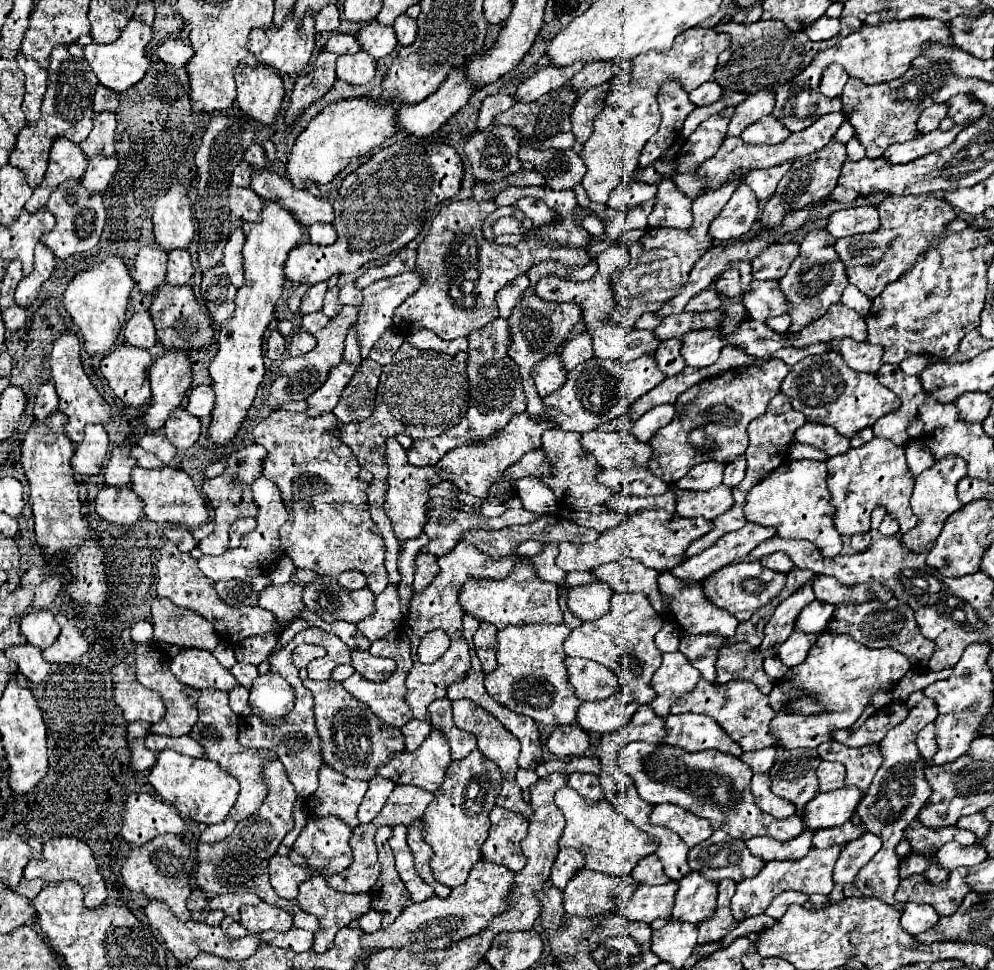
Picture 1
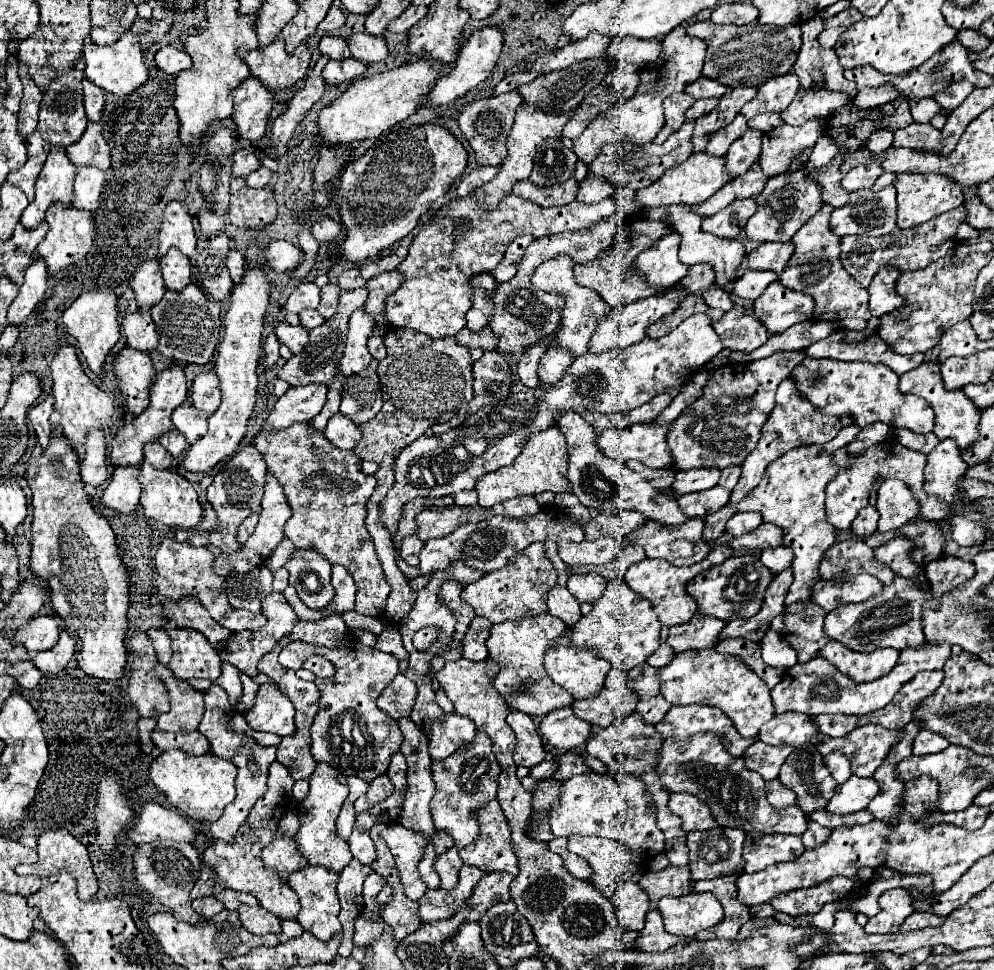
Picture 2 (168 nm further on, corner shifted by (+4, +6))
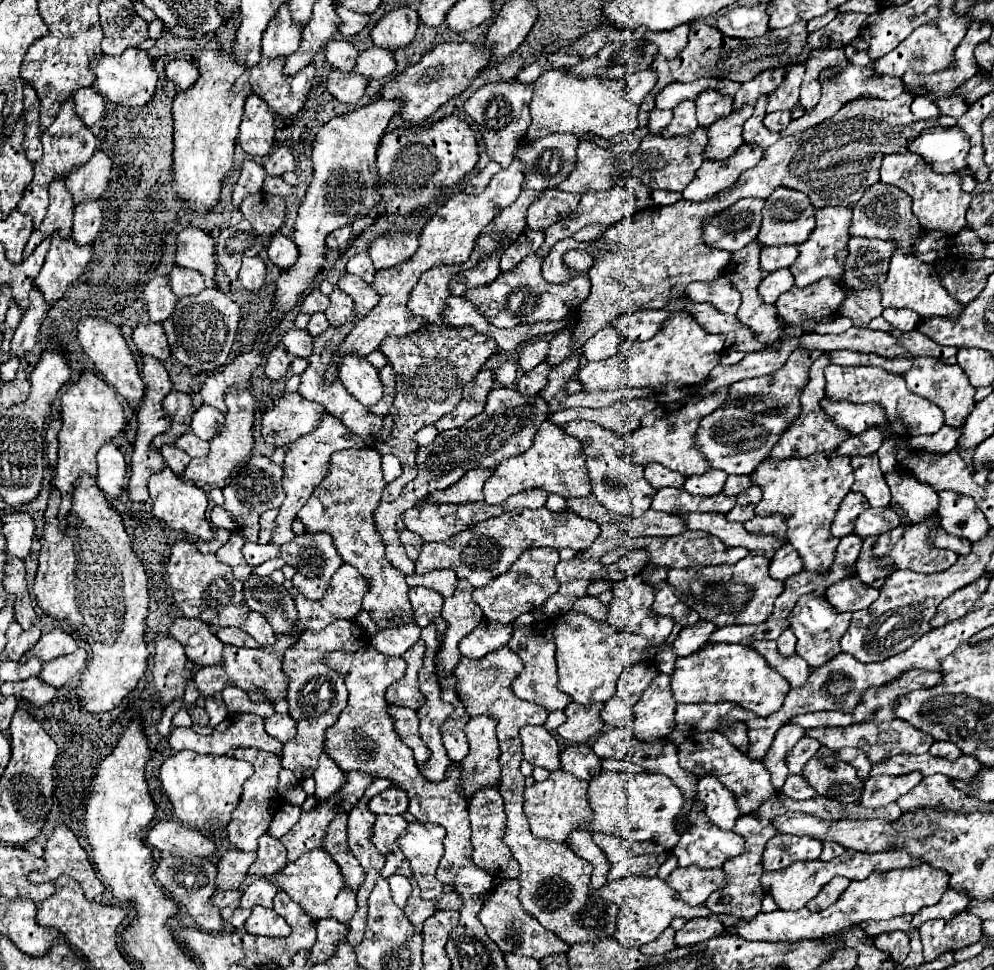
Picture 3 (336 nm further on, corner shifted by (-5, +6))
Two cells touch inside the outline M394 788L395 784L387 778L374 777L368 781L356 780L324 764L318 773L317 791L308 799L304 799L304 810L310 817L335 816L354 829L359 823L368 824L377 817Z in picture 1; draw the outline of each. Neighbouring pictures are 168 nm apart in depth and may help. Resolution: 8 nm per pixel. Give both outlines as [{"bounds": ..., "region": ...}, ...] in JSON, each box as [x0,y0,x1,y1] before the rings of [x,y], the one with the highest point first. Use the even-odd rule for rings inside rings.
[{"bounds":[304,764,368,829],"region":[[[324,764],[318,773],[318,788],[308,799],[304,799],[304,810],[310,817],[335,816],[352,829],[358,826],[358,809],[360,802],[365,798],[368,790],[368,781],[348,778],[337,772],[328,764]]]},{"bounds":[358,777,395,824],"region":[[[374,777],[368,780],[368,790],[365,798],[360,802],[358,809],[358,820],[362,824],[372,822],[377,814],[381,812],[385,802],[390,798],[391,792],[395,788],[395,784],[387,778]]]}]

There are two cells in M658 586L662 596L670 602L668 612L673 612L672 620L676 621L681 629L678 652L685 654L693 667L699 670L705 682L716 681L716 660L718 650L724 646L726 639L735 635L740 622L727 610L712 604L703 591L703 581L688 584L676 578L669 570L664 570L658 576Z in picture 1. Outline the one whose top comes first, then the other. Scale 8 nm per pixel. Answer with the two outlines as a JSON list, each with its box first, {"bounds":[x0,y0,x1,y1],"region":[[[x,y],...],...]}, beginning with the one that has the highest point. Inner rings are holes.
[{"bounds":[658,570,740,639],"region":[[[664,570],[658,576],[658,586],[662,596],[670,602],[668,612],[673,612],[672,620],[679,625],[681,632],[689,635],[714,634],[718,638],[729,639],[735,635],[740,622],[727,610],[712,604],[703,591],[703,581],[688,584],[676,578],[669,570]]]},{"bounds":[678,633,726,682],"region":[[[680,633],[678,652],[685,654],[693,667],[699,670],[705,682],[716,681],[716,660],[718,650],[724,646],[726,639],[714,634],[689,635]]]}]

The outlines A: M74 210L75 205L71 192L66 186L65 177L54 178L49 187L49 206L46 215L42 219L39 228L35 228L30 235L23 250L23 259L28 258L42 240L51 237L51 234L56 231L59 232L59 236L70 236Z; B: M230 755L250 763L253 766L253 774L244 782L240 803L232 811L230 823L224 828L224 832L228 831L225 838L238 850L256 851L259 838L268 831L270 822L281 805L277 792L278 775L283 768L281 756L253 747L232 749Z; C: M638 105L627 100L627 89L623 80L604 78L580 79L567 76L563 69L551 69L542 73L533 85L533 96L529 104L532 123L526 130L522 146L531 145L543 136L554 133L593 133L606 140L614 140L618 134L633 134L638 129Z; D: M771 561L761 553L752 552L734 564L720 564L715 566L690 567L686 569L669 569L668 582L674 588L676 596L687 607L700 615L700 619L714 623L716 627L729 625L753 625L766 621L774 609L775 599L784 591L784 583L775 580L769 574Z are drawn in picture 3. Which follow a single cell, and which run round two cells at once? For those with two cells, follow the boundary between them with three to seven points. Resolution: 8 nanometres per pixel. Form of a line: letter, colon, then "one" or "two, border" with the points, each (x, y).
A: one
B: one
C: one
D: one

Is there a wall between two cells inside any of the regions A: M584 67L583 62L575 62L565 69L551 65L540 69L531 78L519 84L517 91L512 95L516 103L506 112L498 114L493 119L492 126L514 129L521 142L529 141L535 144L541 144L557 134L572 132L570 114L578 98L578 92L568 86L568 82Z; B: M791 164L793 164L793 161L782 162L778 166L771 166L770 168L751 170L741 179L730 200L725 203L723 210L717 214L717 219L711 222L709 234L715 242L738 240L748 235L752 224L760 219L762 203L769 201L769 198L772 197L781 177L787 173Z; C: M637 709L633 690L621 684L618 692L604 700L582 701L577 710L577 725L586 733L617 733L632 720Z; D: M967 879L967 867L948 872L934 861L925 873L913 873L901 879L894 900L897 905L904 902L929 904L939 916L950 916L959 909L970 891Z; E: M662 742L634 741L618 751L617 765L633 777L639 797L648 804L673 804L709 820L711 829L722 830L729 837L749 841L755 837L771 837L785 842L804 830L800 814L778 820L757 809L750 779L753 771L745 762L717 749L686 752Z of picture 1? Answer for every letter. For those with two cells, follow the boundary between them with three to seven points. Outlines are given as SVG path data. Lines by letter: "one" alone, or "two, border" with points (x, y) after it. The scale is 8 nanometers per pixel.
A: two, border (567, 85), (563, 84), (552, 89), (534, 101), (516, 102)
B: two, border (742, 178), (752, 194), (762, 202)
C: one
D: two, border (949, 872), (946, 878), (937, 882), (931, 881), (924, 873)
E: one

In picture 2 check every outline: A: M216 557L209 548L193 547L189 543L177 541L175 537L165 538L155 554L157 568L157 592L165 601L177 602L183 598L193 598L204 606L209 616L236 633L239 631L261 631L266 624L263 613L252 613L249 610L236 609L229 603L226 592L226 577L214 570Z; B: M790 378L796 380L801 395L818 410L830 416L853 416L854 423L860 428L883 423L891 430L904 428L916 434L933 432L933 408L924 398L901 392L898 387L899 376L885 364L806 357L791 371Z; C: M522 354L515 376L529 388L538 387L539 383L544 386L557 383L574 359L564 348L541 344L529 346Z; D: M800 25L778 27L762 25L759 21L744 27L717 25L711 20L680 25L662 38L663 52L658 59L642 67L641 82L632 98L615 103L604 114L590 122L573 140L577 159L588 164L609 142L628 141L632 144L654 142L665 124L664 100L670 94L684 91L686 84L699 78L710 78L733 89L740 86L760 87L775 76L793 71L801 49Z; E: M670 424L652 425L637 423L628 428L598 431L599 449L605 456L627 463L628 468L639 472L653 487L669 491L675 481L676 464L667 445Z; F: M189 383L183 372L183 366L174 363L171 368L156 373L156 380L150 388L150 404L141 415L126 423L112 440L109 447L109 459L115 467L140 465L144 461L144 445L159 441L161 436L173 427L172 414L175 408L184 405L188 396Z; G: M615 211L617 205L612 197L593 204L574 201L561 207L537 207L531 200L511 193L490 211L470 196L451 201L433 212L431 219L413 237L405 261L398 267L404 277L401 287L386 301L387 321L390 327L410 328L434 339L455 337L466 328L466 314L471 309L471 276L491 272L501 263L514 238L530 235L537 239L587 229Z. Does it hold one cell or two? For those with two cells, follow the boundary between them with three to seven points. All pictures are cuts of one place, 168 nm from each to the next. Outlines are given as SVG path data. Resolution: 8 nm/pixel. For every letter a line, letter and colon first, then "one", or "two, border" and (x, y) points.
A: one
B: one
C: two, border (548, 347), (537, 361), (536, 376), (540, 382)
D: two, border (685, 25), (684, 29), (688, 35), (704, 41), (705, 58), (700, 71), (701, 75)
E: two, border (626, 462), (631, 458), (635, 458), (652, 468), (669, 468), (674, 470)
F: one
G: one

